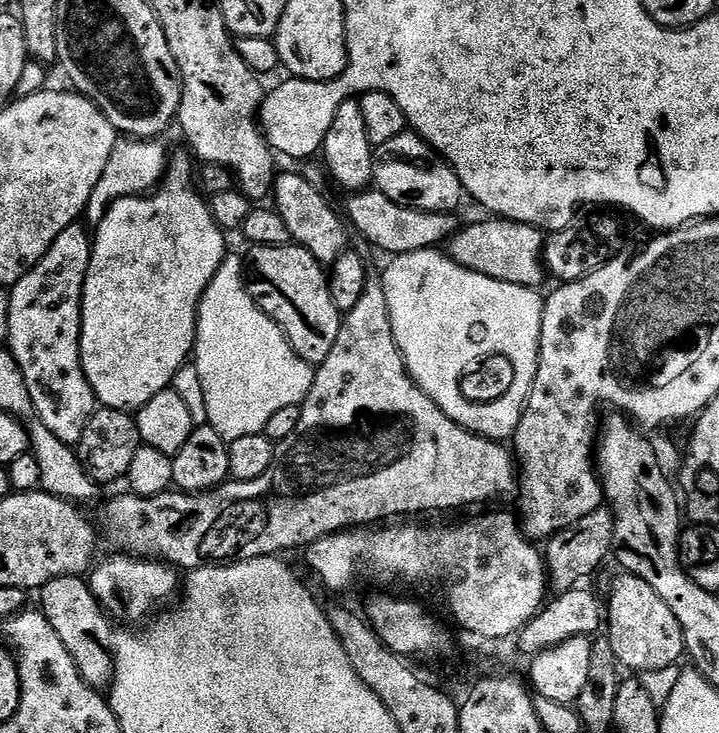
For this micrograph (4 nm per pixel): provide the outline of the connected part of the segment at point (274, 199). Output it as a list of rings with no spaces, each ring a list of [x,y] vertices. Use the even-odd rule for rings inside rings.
[[[281,171],[272,181],[270,200],[274,205],[274,211],[282,218],[282,222],[286,222],[286,230],[290,230],[292,240],[307,250],[321,266],[331,266],[338,258],[338,254],[342,254],[349,247],[349,229],[341,213],[339,216],[332,209],[332,204],[326,197],[324,192],[314,190],[314,186],[310,186],[308,179],[299,171]]]

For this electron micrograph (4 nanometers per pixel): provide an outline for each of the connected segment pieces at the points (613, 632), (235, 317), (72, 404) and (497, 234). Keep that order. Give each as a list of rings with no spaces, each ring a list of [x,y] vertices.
[[[620,574],[613,582],[608,600],[606,596],[606,638],[614,650],[617,665],[621,669],[633,668],[636,674],[660,672],[685,655],[684,635],[678,618],[674,618],[670,606],[658,598],[658,593],[637,576]]]
[[[235,254],[225,256],[224,265],[218,274],[214,274],[200,303],[200,313],[196,315],[194,363],[206,390],[207,427],[218,430],[221,438],[229,442],[263,433],[266,422],[270,422],[270,414],[285,406],[303,404],[312,389],[314,375],[313,365],[307,364],[289,346],[283,330],[257,306],[254,298],[250,298],[248,289],[244,287],[245,271],[241,257],[239,260]]]
[[[83,223],[66,226],[44,257],[10,288],[10,334],[6,347],[26,382],[35,416],[54,438],[70,446],[80,443],[98,407],[80,361],[80,307],[92,261],[92,242]]]
[[[484,218],[481,224],[461,227],[447,245],[447,255],[457,260],[463,268],[472,272],[486,274],[486,278],[494,278],[498,282],[510,282],[523,288],[539,289],[540,283],[546,280],[544,267],[544,243],[546,236],[543,231],[529,224]]]

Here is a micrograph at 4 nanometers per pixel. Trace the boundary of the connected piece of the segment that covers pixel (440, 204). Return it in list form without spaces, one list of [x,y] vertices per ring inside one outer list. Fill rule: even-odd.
[[[405,130],[398,134],[398,138],[390,138],[390,142],[375,149],[372,178],[375,191],[386,194],[386,198],[390,198],[390,202],[398,202],[398,206],[414,210],[455,213],[460,199],[466,196],[458,174],[454,174],[447,160],[411,130]]]

